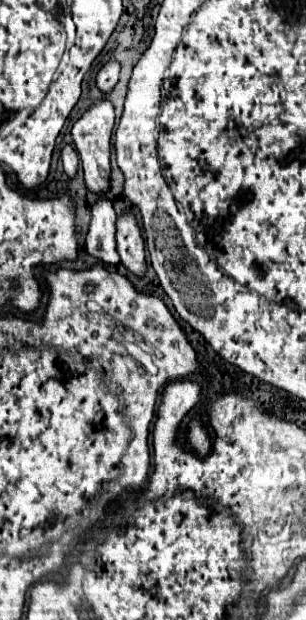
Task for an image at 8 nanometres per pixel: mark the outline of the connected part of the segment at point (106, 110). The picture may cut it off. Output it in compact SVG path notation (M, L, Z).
M108 100L94 102L72 126L72 138L74 138L74 146L76 146L78 154L80 154L84 180L86 180L88 190L92 190L92 192L106 192L108 190L112 128L114 128L114 106Z

